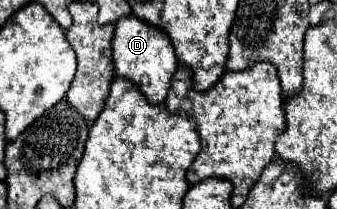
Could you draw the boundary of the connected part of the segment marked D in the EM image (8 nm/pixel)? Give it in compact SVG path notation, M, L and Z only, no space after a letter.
M127 16L115 24L115 36L111 46L113 46L115 76L127 78L129 82L137 84L137 88L141 88L151 106L161 104L171 86L171 78L177 70L177 58L169 42L169 36L157 28L151 28L149 24L141 22L135 16Z

